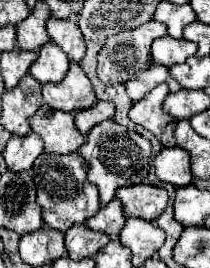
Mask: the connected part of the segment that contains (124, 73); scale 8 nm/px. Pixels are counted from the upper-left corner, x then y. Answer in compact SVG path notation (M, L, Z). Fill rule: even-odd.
M150 19L144 25L138 25L136 29L120 31L116 35L106 37L106 41L98 53L98 67L96 67L98 79L102 83L128 83L128 81L136 79L152 63L152 57L150 57L152 41L158 37L164 37L164 35L166 35L166 27L162 23Z

